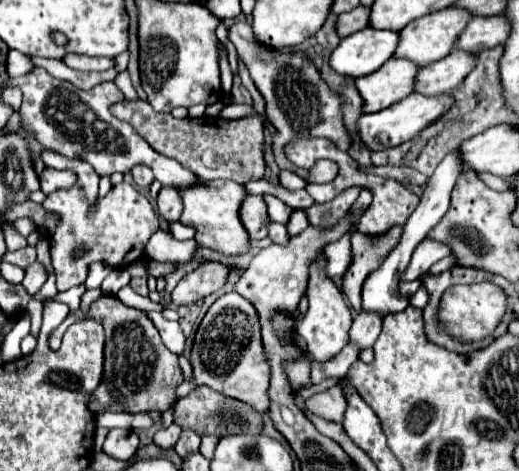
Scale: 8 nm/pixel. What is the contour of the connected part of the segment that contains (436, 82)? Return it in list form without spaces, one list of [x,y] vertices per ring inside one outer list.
[[[453,48],[445,58],[419,68],[415,76],[415,92],[425,96],[449,94],[465,80],[469,70],[473,70],[473,62],[475,58],[471,54]]]

